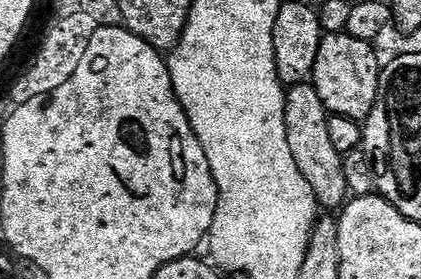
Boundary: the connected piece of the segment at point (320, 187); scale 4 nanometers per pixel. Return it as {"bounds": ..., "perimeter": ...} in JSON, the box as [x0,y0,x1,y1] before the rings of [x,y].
{"bounds":[285,84,349,211],"perimeter":[[[306,84],[290,86],[286,90],[285,119],[289,147],[292,148],[296,163],[312,184],[315,197],[318,198],[322,208],[327,211],[335,211],[349,197],[347,173],[343,170],[343,157],[339,154],[334,139],[331,138],[331,129],[327,126],[329,114],[323,105],[321,95],[315,90],[314,84]]]}

